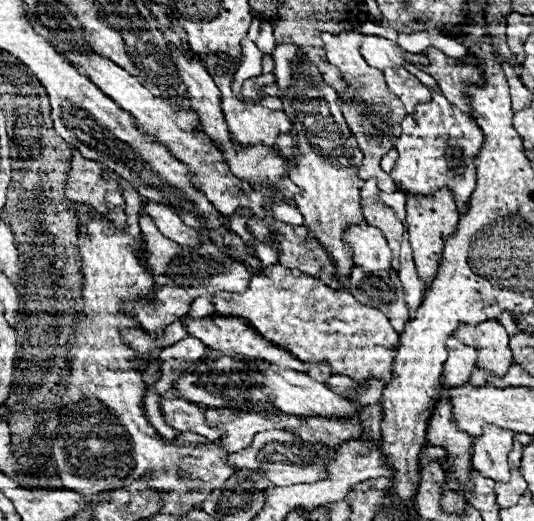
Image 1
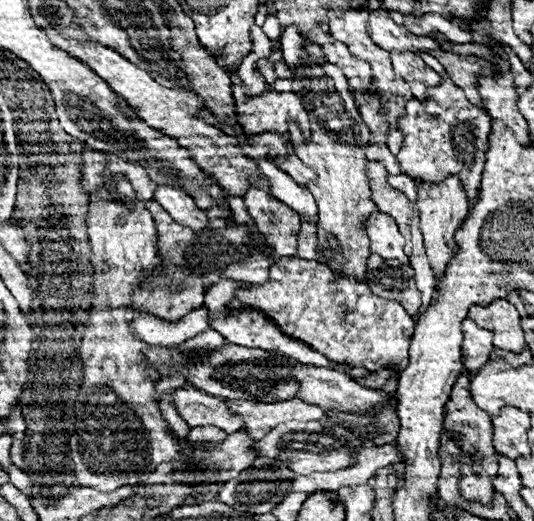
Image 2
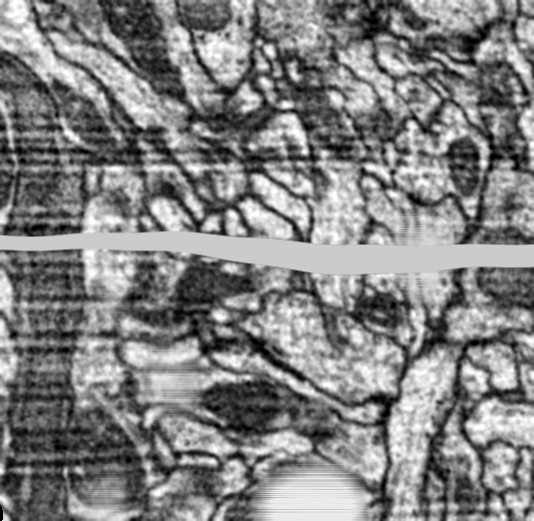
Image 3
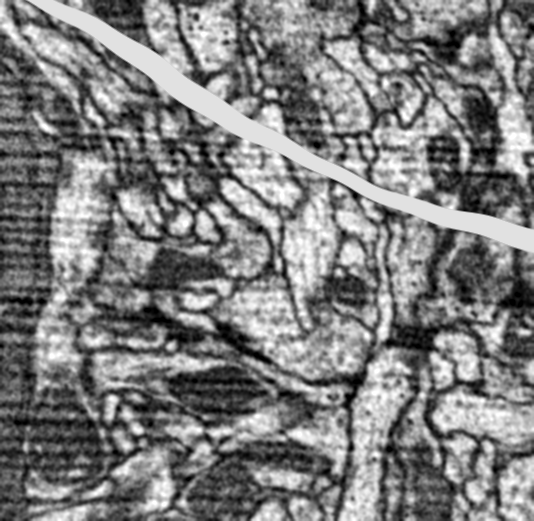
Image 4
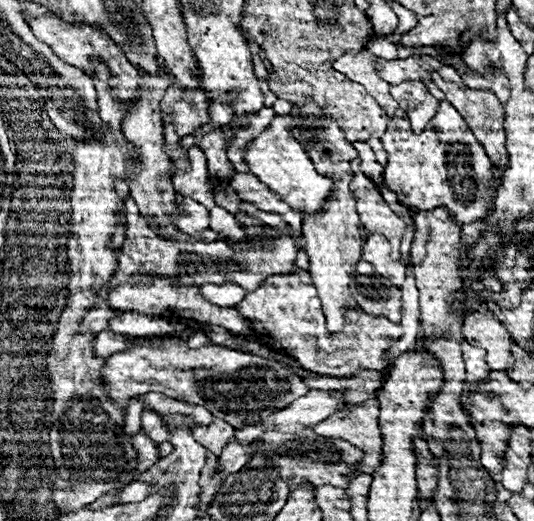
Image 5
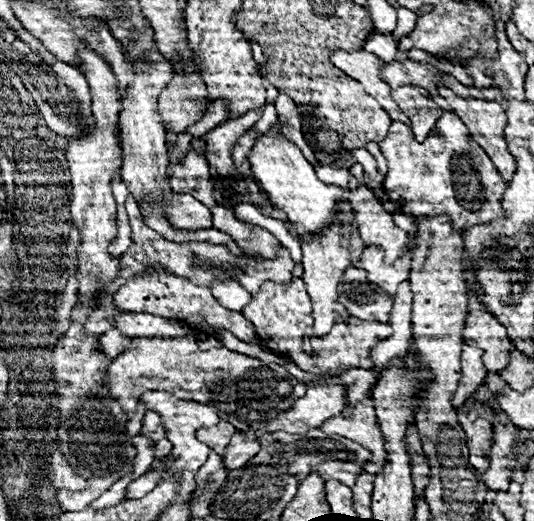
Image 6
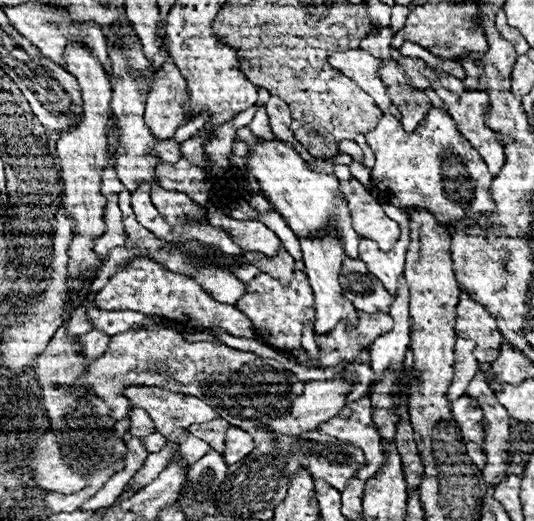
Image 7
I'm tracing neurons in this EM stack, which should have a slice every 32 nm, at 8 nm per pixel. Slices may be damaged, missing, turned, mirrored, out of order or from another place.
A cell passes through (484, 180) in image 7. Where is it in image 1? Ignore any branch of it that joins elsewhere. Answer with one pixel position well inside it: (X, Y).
(438, 147)

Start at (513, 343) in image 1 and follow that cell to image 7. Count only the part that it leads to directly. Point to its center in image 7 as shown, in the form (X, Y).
(511, 367)

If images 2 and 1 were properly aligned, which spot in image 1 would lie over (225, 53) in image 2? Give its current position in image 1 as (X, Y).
(216, 64)

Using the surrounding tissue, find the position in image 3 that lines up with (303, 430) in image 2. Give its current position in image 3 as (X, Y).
(293, 462)

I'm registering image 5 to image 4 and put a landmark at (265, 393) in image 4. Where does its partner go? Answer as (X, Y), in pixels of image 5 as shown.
(290, 390)

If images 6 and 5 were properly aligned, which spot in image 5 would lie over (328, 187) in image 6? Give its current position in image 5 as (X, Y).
(327, 178)

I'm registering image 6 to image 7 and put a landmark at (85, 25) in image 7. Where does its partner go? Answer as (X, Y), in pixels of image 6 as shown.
(91, 18)

